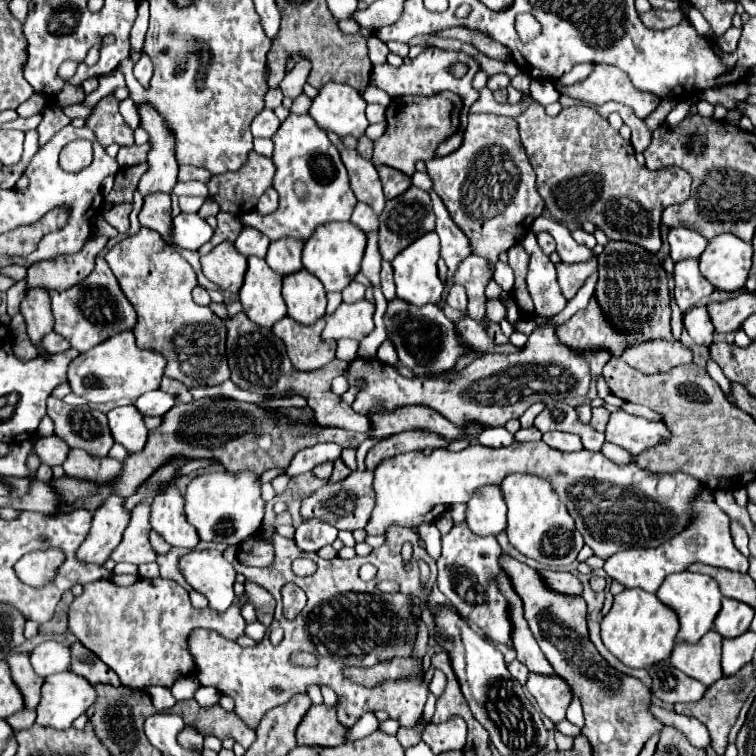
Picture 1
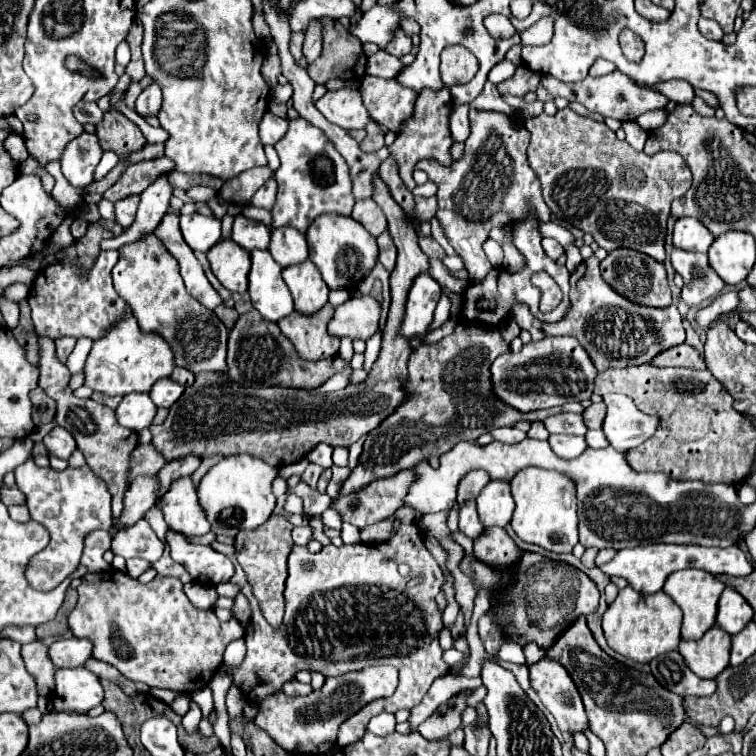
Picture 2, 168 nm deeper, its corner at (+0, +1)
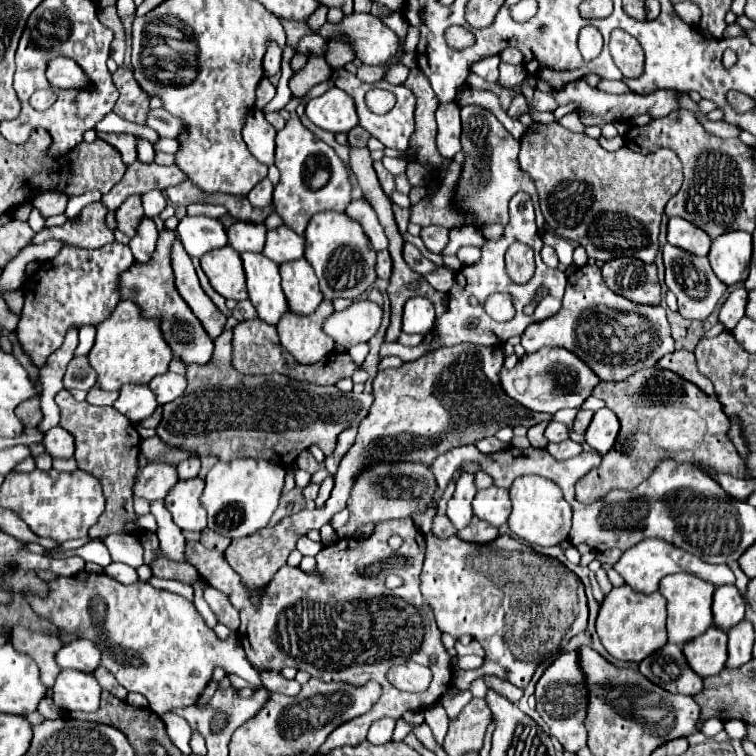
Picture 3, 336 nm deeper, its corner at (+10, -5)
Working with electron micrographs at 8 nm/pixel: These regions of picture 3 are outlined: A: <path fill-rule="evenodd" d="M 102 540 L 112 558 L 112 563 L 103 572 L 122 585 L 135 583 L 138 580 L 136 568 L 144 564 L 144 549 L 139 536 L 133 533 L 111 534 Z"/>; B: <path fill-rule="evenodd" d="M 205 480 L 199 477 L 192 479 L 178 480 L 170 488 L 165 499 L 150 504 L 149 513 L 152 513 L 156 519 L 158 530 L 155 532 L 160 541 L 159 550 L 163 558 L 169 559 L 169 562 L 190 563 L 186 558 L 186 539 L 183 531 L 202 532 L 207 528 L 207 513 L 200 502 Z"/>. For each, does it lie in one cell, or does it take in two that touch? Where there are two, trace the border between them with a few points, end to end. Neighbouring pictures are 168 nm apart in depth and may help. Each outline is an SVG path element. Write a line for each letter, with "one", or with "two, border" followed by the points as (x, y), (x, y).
A: two, border (112, 562), (124, 562), (135, 569)
B: two, border (163, 500), (165, 509), (171, 515), (173, 522), (182, 531)

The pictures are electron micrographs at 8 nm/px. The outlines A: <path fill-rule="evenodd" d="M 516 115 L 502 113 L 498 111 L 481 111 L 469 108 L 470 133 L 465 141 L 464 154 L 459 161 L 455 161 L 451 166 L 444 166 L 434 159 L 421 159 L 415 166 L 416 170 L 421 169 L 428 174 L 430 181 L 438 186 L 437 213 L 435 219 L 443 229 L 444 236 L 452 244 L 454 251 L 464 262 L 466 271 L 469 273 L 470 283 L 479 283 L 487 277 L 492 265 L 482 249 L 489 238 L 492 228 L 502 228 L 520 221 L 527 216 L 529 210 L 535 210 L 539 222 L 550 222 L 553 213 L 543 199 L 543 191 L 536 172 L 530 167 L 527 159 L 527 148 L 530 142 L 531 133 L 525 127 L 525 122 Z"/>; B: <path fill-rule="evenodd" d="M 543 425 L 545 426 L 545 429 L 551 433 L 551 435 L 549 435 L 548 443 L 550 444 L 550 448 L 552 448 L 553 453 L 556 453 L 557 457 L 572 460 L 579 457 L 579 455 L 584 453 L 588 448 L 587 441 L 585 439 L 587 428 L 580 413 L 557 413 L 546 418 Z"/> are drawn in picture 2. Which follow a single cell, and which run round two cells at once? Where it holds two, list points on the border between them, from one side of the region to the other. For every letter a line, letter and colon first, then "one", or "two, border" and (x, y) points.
A: one
B: two, border (551, 434), (569, 433), (584, 436)

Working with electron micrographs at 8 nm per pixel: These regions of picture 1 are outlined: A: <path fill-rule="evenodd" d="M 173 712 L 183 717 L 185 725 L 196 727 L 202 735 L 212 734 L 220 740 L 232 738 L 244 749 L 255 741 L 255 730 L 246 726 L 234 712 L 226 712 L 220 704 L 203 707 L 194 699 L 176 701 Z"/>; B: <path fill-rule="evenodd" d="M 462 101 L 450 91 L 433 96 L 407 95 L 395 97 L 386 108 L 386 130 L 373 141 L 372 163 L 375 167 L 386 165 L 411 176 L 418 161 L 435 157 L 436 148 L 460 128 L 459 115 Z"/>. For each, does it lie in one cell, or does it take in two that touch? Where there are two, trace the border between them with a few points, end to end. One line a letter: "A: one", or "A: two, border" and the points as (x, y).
A: one
B: one

